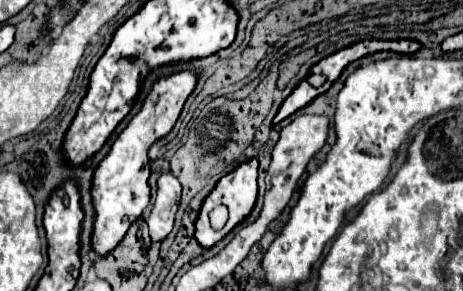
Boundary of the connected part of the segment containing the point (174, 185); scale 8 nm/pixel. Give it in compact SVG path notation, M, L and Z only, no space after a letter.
M163 173L157 181L157 197L147 219L153 241L163 241L175 223L175 213L181 199L181 183L173 173Z

